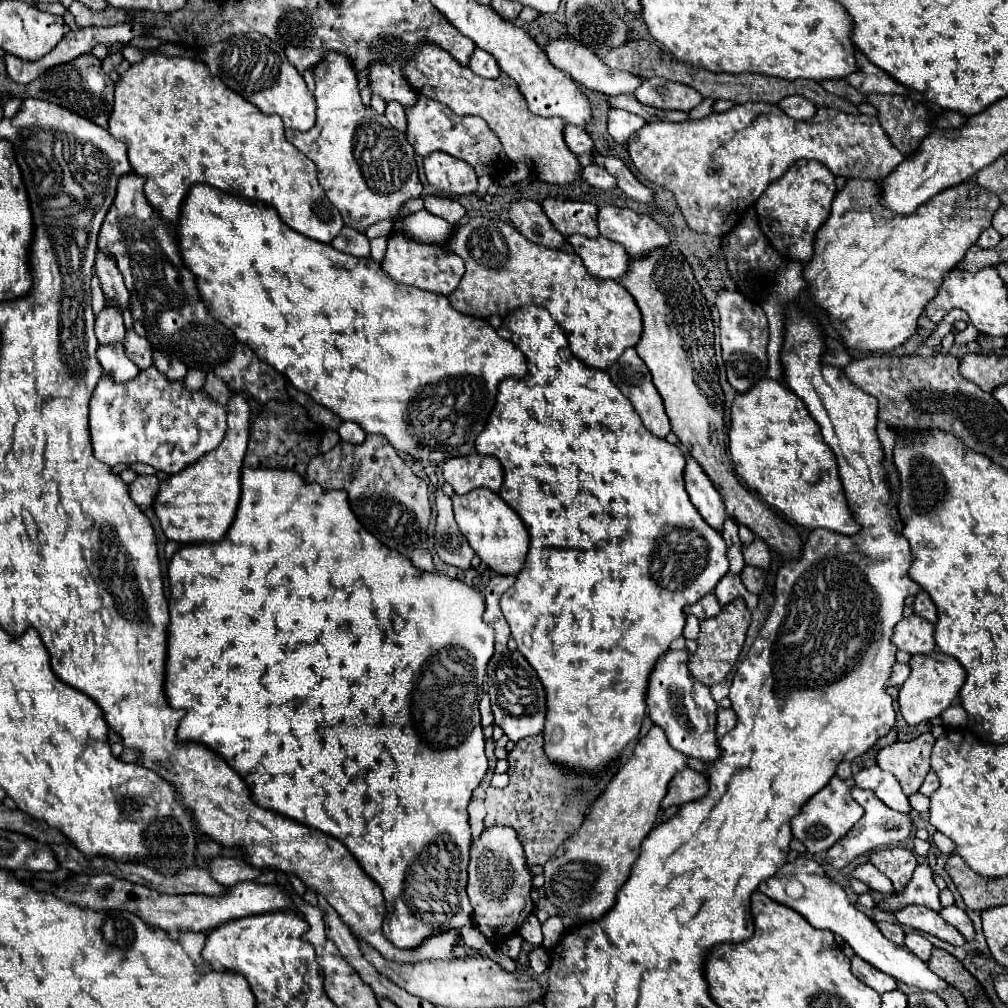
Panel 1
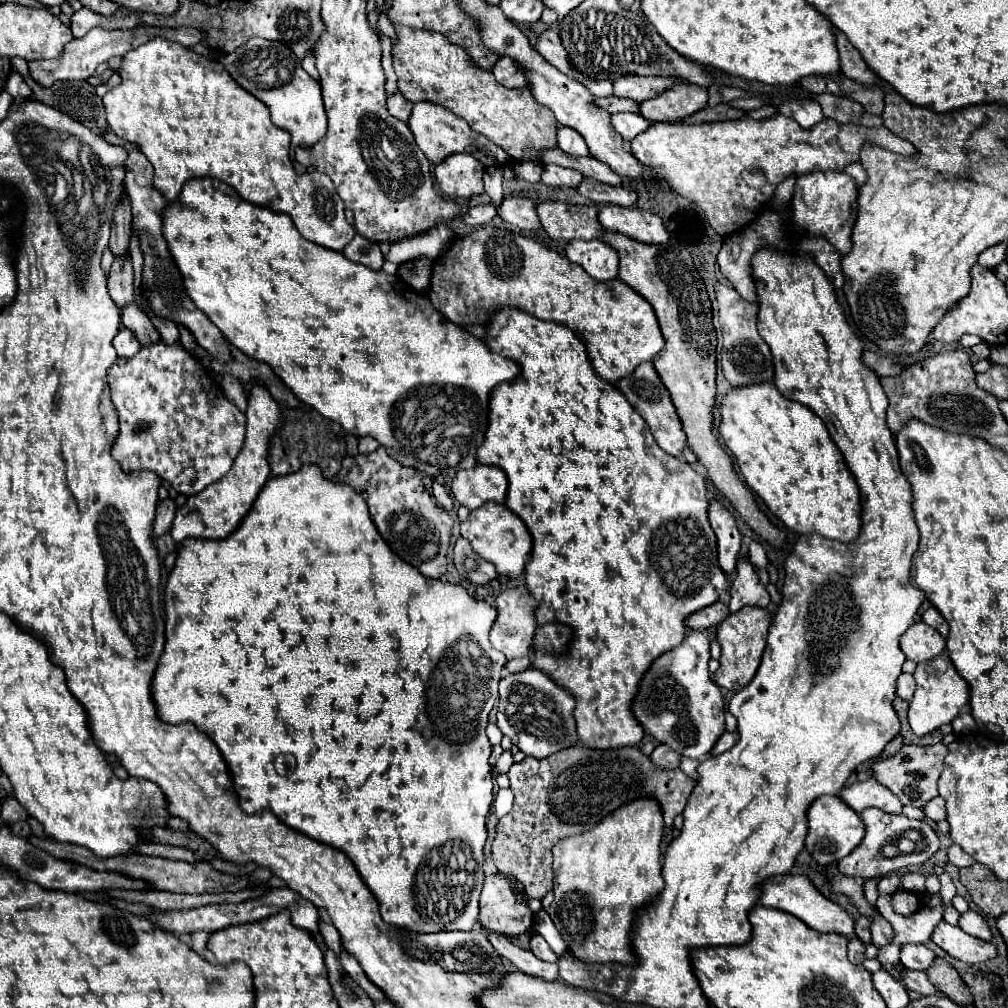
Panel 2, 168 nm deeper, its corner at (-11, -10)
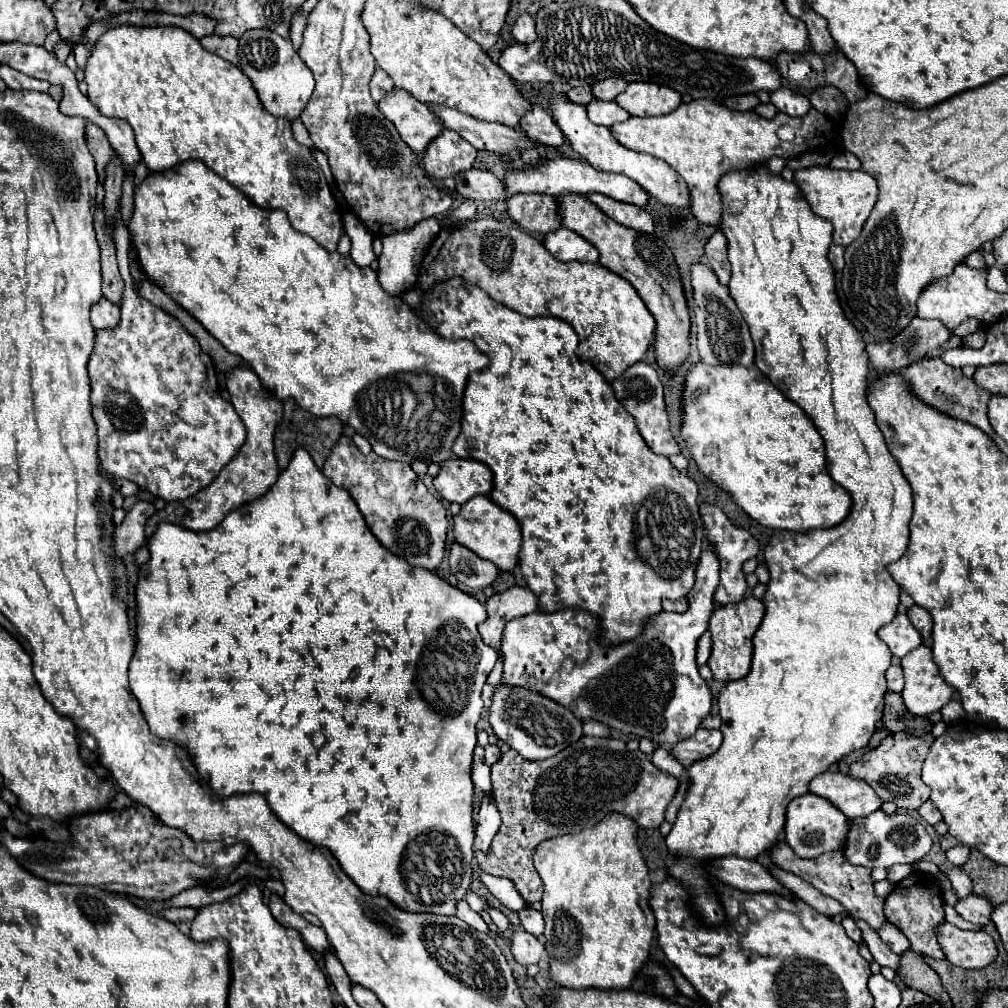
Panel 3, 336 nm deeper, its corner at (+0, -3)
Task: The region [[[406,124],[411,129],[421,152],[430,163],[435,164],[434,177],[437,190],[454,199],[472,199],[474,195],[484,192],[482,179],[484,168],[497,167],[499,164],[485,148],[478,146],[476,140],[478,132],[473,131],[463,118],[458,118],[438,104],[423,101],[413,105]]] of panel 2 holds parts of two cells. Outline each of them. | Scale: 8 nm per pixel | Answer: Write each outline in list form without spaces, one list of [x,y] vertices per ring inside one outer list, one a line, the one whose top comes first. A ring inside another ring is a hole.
[[[427,101],[416,102],[406,124],[411,129],[417,146],[421,149],[424,156],[429,159],[430,163],[437,165],[447,156],[452,156],[455,153],[468,153],[478,158],[485,168],[499,166],[498,162],[488,154],[485,148],[478,146],[476,140],[479,136],[478,132],[473,131],[463,118],[458,118],[449,110],[438,106],[438,104],[432,104]]]
[[[455,153],[452,156],[447,156],[434,168],[437,190],[442,191],[448,197],[472,199],[474,195],[480,195],[484,192],[482,177],[485,167],[478,158],[471,154]]]

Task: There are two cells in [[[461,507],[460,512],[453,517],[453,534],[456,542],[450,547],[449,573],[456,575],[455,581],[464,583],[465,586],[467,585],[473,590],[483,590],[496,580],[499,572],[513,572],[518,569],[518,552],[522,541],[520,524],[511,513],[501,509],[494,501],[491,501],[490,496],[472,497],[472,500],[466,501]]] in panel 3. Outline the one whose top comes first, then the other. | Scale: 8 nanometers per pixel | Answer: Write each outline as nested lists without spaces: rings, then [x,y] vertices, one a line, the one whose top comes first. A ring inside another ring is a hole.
[[[486,495],[472,497],[472,500],[466,501],[461,507],[460,512],[453,517],[455,543],[464,545],[482,559],[492,561],[499,572],[516,571],[522,541],[522,532],[516,517],[501,509]]]
[[[454,543],[450,547],[449,573],[454,573],[455,581],[473,590],[483,590],[498,577],[499,570],[492,561],[478,557],[464,545]]]

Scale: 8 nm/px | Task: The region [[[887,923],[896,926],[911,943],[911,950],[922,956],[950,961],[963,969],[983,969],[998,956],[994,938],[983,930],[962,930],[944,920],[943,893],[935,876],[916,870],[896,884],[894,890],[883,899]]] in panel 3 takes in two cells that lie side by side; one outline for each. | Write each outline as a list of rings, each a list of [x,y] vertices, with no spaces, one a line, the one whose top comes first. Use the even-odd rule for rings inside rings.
[[[917,869],[912,875],[908,875],[906,879],[902,879],[900,883],[896,884],[894,890],[883,900],[887,923],[892,923],[904,933],[905,937],[908,937],[912,951],[936,960],[945,958],[935,934],[936,925],[944,921],[943,893],[935,876]]]
[[[944,920],[939,925],[936,925],[935,934],[938,945],[941,951],[944,952],[945,959],[950,961],[952,965],[962,967],[963,969],[983,969],[983,967],[991,965],[998,956],[994,938],[990,937],[988,932],[983,930],[962,930]]]

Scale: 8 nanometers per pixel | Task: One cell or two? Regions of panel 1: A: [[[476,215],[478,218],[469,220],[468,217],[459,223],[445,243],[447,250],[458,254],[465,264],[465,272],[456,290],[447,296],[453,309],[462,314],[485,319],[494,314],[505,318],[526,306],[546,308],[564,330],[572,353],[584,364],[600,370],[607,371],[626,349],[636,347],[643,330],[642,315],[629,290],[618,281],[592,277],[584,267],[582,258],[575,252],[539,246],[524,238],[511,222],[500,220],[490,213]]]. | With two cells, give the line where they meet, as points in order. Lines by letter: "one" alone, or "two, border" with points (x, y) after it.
A: one

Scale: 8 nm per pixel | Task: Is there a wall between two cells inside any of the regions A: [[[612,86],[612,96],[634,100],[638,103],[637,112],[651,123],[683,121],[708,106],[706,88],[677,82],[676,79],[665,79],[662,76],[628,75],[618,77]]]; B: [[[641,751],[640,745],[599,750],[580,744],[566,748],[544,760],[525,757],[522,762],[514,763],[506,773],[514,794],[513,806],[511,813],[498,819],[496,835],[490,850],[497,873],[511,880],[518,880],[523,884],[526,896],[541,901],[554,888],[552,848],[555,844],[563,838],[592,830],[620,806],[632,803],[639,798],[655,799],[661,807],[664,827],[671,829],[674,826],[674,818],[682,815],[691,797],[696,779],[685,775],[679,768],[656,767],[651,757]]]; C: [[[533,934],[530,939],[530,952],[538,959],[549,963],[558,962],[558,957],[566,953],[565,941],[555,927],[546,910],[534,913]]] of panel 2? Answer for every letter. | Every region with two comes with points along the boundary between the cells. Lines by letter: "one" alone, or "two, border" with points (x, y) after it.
A: two, border (676, 82), (657, 95), (638, 103)
B: one
C: two, border (533, 932), (538, 933), (558, 956)

